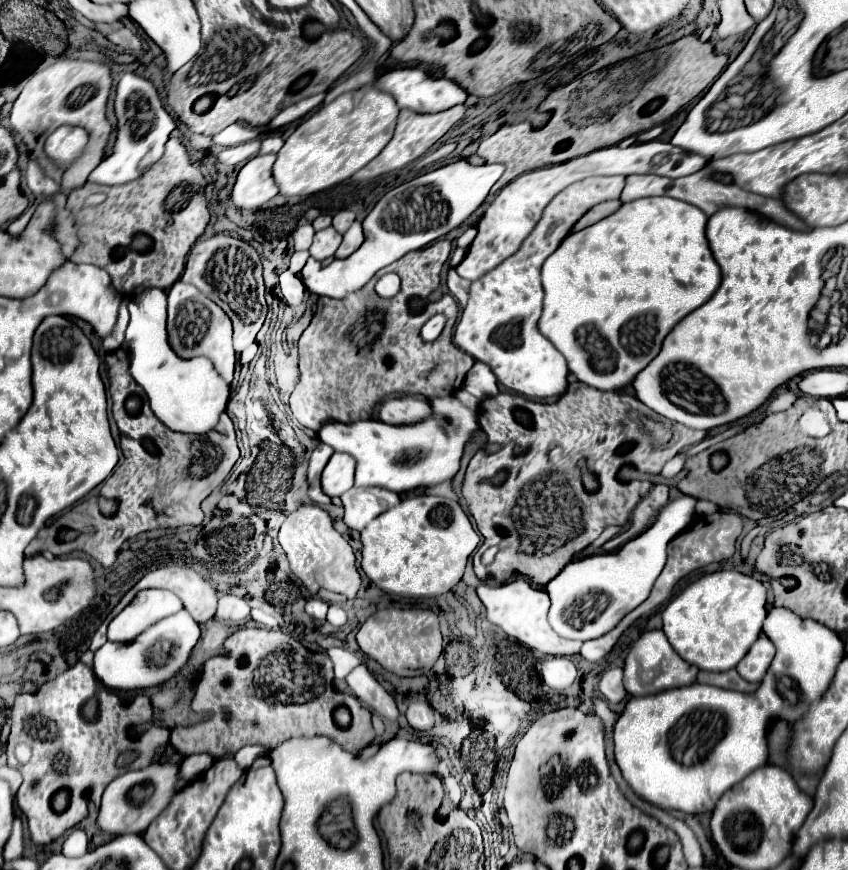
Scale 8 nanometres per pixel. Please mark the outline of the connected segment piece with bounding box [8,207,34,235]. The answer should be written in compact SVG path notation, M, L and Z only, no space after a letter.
M28 207L20 217L16 217L10 225L8 225L8 231L10 231L10 235L18 235L20 231L24 231L24 227L28 225L28 221L30 221L30 217L32 217L32 213L34 213L34 207Z

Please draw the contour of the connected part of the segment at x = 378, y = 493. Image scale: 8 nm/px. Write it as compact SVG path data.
M352 487L340 499L346 509L344 523L358 531L362 531L374 517L400 503L396 493L382 487Z

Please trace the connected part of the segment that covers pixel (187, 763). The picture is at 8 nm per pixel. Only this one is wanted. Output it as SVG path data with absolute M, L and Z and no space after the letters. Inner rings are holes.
M202 753L202 755L190 755L182 761L182 775L184 775L184 781L192 781L196 779L198 775L202 775L212 763L212 757Z

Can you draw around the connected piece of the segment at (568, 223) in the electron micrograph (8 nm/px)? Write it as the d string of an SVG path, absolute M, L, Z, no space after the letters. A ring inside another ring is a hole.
M622 175L616 177L588 177L572 183L558 193L542 213L542 219L534 231L526 237L522 247L502 261L496 269L484 277L472 281L468 305L454 331L454 343L476 361L490 365L496 379L510 391L516 391L530 399L542 399L562 395L568 387L568 367L564 355L538 331L538 319L542 311L542 283L540 267L550 253L570 233L574 223L596 203L618 199L624 189Z

